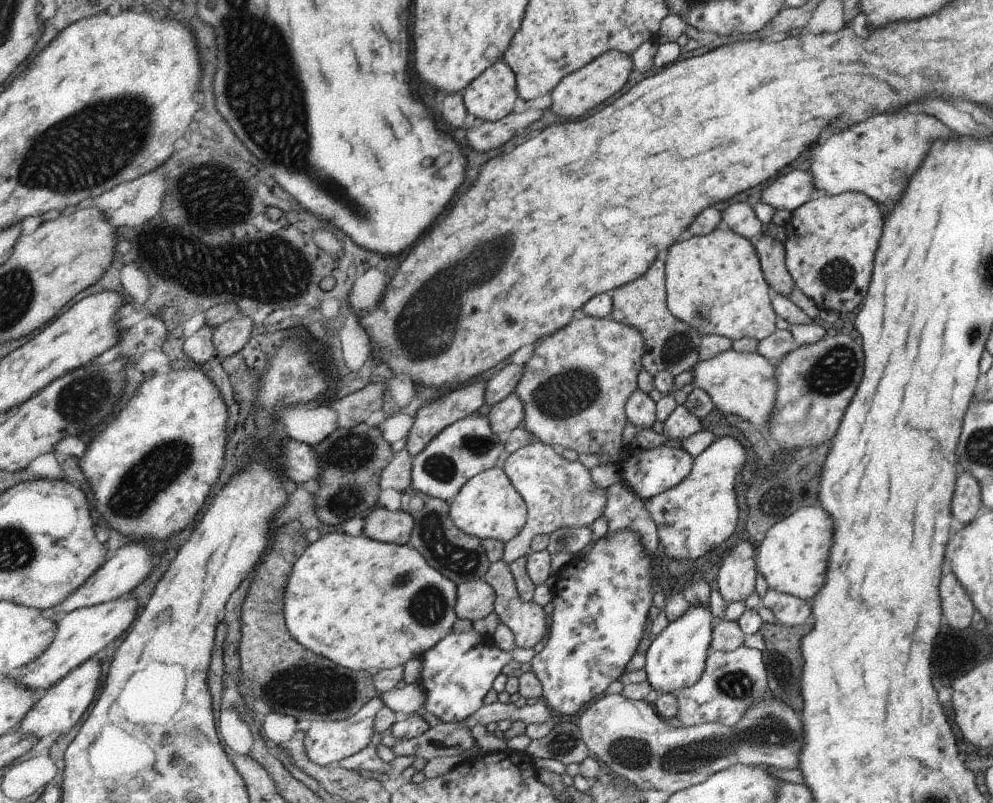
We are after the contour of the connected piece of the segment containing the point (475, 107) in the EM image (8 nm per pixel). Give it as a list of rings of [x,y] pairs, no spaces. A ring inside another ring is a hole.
[[[506,62],[492,64],[464,90],[464,104],[474,121],[501,120],[513,113],[516,98],[515,74]]]

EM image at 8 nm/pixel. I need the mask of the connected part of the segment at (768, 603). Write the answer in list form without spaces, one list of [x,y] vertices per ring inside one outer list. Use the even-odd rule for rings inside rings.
[[[767,588],[761,605],[768,608],[774,614],[774,618],[778,620],[784,627],[794,627],[804,624],[806,618],[810,616],[810,602],[800,599],[792,594],[778,592]]]

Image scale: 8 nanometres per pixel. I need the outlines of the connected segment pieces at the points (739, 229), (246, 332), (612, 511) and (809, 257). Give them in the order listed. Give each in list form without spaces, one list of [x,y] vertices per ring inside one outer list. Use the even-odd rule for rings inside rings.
[[[748,203],[730,206],[724,212],[724,216],[720,218],[720,225],[723,228],[730,228],[735,234],[740,234],[750,240],[766,233],[765,226],[758,220],[756,212]]]
[[[245,315],[232,318],[215,327],[212,344],[216,356],[228,357],[240,352],[248,344],[254,329],[252,320]]]
[[[623,481],[608,486],[606,490],[608,500],[601,515],[608,521],[604,537],[610,538],[610,534],[614,534],[616,530],[630,528],[640,536],[640,542],[648,554],[656,553],[659,549],[658,531],[640,497]]]
[[[849,191],[836,196],[819,195],[791,212],[785,243],[786,268],[795,286],[820,309],[846,314],[862,304],[884,218],[876,202],[863,193]]]

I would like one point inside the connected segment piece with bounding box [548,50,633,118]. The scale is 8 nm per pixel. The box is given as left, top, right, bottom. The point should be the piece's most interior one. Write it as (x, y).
(576, 94)

